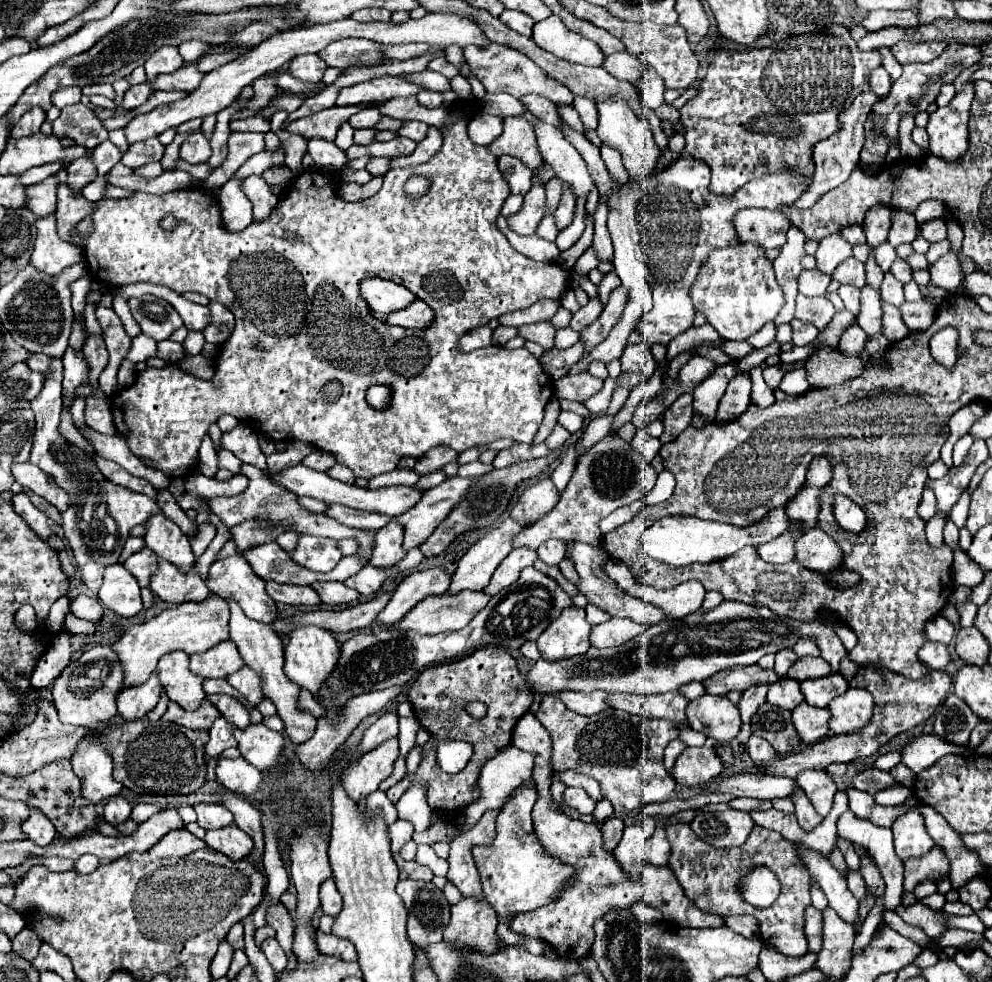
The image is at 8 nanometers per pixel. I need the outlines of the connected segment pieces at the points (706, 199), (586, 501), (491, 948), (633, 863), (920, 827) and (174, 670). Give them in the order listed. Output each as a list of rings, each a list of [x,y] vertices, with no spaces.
[[[677,159],[663,171],[631,183],[621,189],[621,213],[629,219],[637,215],[641,227],[641,245],[645,253],[645,265],[649,269],[649,285],[653,289],[653,309],[645,313],[637,325],[647,345],[667,345],[675,335],[693,325],[695,307],[689,299],[689,287],[697,279],[701,265],[715,249],[735,247],[739,235],[735,231],[733,217],[747,207],[761,207],[781,211],[791,205],[803,191],[809,189],[809,181],[791,173],[779,173],[773,177],[761,177],[741,189],[741,193],[729,197],[717,197],[709,191],[709,167],[693,159]]]
[[[609,433],[579,457],[577,469],[559,503],[539,521],[525,527],[513,539],[513,547],[527,545],[531,549],[537,549],[547,539],[559,539],[565,543],[583,541],[601,549],[601,533],[597,523],[615,509],[631,505],[637,499],[643,499],[655,487],[657,475],[659,473],[649,463],[643,461],[643,457],[633,449],[631,443],[623,441],[617,433]]]
[[[463,897],[451,907],[451,921],[443,933],[445,941],[473,947],[481,953],[495,953],[499,941],[495,935],[497,913],[487,897]]]
[[[657,815],[645,817],[643,823],[627,825],[623,839],[619,841],[619,845],[613,851],[617,861],[621,861],[621,867],[627,873],[633,873],[633,877],[637,877],[637,873],[641,873],[641,865],[643,865],[643,859],[645,859],[643,843],[653,835],[653,829],[655,829],[653,819],[657,819]]]
[[[917,809],[907,811],[891,825],[895,837],[895,853],[905,861],[905,857],[923,857],[933,849],[933,839],[925,831],[923,817]]]
[[[173,651],[159,659],[157,665],[161,683],[171,701],[179,703],[183,709],[197,709],[197,705],[205,699],[203,677],[195,675],[189,669],[189,655],[185,651]]]

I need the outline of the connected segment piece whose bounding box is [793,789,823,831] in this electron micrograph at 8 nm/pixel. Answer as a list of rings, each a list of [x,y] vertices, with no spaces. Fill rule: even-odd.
[[[801,789],[797,791],[797,797],[793,797],[793,803],[795,803],[795,815],[797,815],[797,821],[801,829],[811,831],[823,821],[823,817],[817,815],[811,801],[803,795]]]

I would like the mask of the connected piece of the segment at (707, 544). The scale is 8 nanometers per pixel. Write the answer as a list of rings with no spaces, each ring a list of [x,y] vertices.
[[[666,516],[657,519],[651,527],[645,529],[641,537],[641,547],[657,561],[663,561],[673,567],[683,567],[683,565],[693,565],[693,563],[713,563],[721,561],[735,551],[751,545],[759,547],[765,541],[771,541],[775,537],[769,535],[759,535],[757,525],[738,528],[733,525],[702,520],[691,516]]]

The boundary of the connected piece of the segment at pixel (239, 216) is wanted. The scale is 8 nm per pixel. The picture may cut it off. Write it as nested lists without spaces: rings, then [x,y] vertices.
[[[233,177],[219,189],[219,205],[229,231],[241,231],[253,221],[251,201],[245,197],[241,183],[239,177]]]

